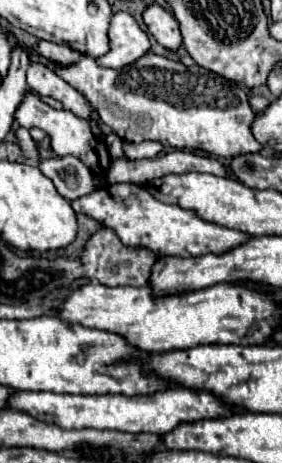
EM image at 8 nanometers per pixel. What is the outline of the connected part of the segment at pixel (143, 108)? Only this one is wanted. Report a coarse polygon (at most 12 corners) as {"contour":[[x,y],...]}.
{"contour":[[157,54],[141,74],[61,68],[127,142],[261,150],[239,84]]}

